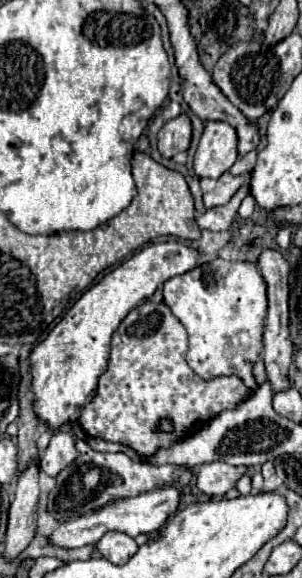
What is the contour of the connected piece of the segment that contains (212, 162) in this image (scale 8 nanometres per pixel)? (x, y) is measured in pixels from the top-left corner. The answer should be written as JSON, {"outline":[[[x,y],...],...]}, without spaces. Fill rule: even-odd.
{"outline":[[[208,121],[194,155],[194,173],[198,177],[218,179],[236,163],[236,145],[238,135],[232,125],[222,121]]]}

